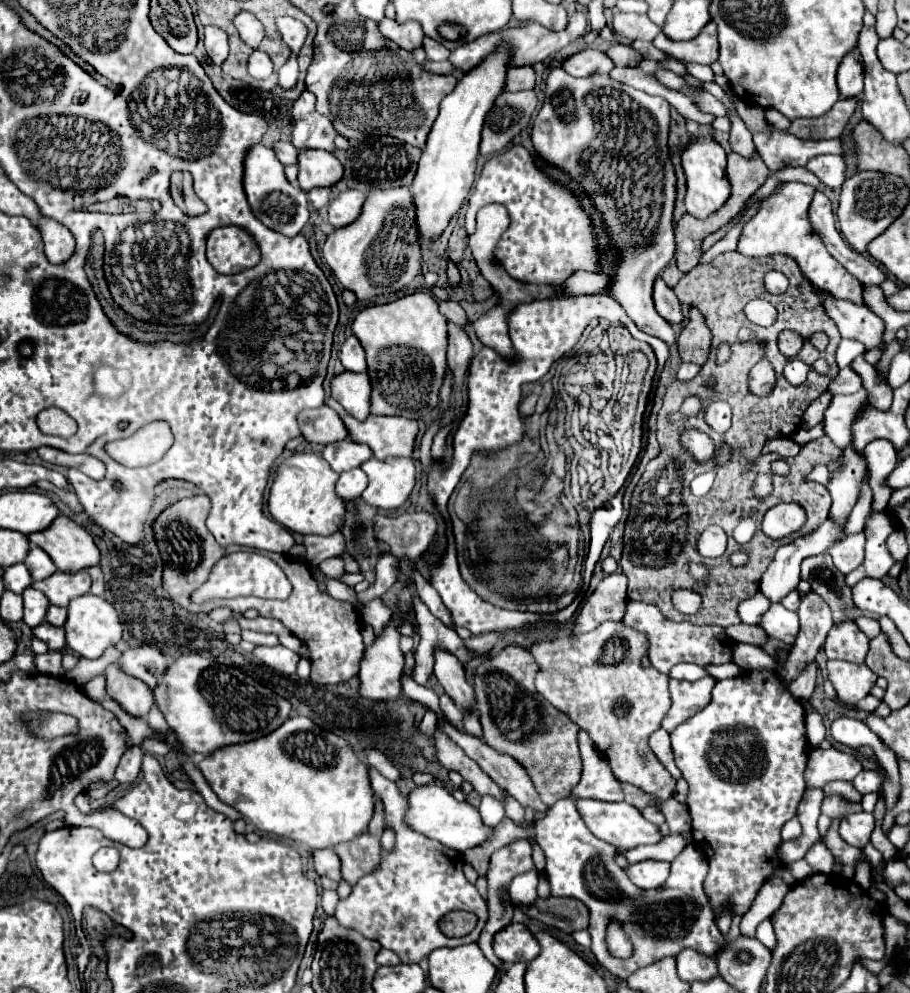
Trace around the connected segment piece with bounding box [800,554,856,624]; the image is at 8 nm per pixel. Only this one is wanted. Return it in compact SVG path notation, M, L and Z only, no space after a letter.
M820 554L820 556L810 556L802 560L802 580L810 582L812 590L818 592L824 602L832 608L832 618L834 624L842 622L856 622L854 618L846 616L844 608L856 608L852 600L852 588L846 584L844 574L832 564L830 554Z

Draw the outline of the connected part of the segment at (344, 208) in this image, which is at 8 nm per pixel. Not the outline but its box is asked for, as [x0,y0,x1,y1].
[328,190,366,228]

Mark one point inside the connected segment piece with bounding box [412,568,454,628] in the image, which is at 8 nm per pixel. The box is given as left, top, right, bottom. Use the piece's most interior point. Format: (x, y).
(430, 597)

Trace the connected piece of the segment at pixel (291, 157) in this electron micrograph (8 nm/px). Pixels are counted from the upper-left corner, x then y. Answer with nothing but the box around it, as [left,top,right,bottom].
[272,140,298,166]

